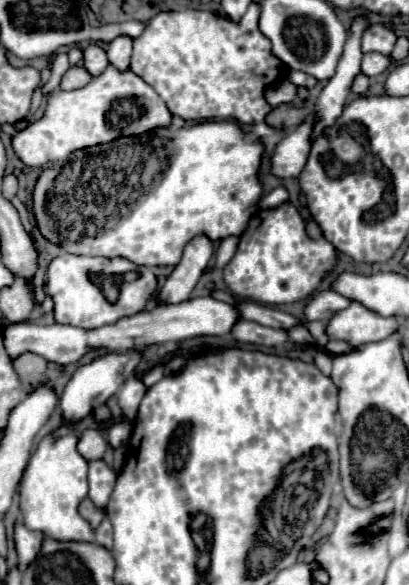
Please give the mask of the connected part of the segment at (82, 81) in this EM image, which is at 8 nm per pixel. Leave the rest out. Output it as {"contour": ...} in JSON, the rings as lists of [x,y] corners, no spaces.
{"contour":[[[70,66],[66,70],[66,74],[62,76],[60,90],[74,90],[74,88],[86,86],[90,80],[92,80],[92,76],[88,74],[88,70],[84,66]]]}

